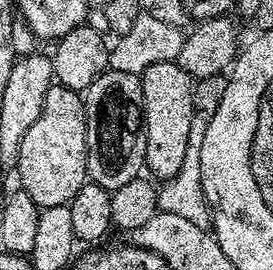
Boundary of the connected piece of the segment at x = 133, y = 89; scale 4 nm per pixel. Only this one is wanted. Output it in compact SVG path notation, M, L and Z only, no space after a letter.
M104 71L84 93L86 106L86 175L108 189L116 189L143 175L146 127L142 121L142 82L139 74Z

